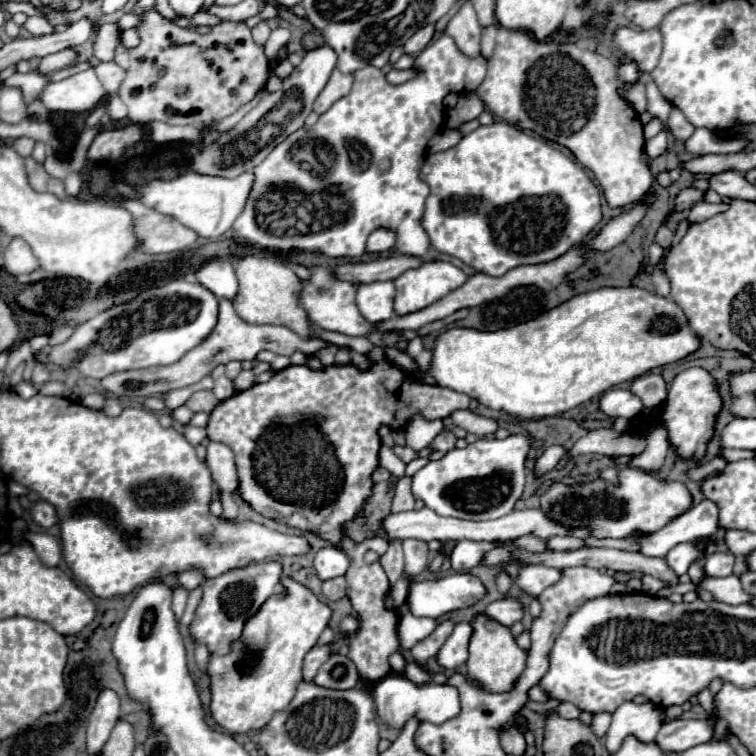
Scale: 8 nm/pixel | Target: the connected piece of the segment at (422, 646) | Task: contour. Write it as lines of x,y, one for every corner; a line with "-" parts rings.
443,622
435,628
433,634
429,634
427,638
423,638
421,642
417,642
413,648
411,648
411,656
413,660
423,666
423,662
427,662
429,658
437,656
437,652
441,650
441,646
445,644
445,640
449,638
449,634
453,632
453,622

